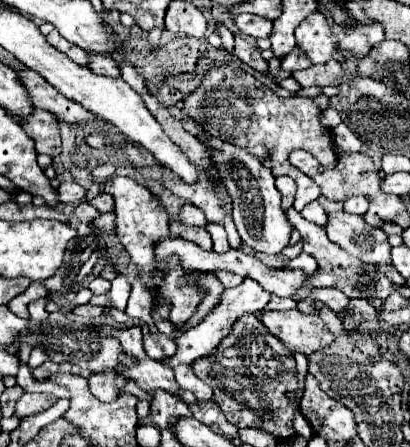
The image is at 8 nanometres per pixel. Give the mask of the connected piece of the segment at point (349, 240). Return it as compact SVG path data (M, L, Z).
M336 210L328 214L326 234L330 242L342 246L362 262L382 264L390 262L388 236L380 228L370 228L362 216Z

